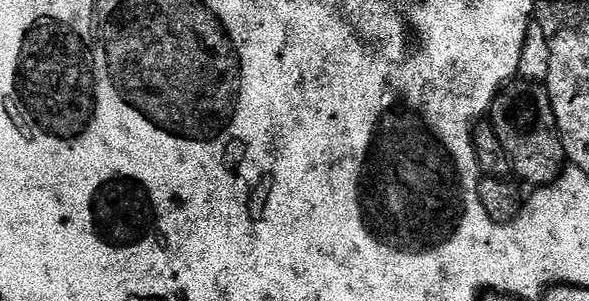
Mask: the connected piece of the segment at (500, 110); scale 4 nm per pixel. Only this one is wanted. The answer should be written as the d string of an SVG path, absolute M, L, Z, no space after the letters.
M514 79L498 92L487 116L493 119L492 135L503 142L518 177L521 175L529 184L553 184L562 179L567 161L555 110L544 83Z

